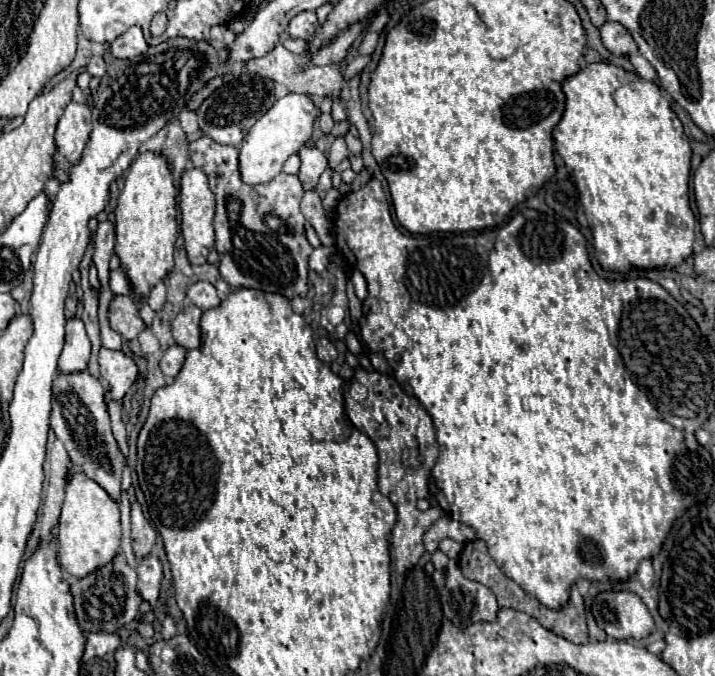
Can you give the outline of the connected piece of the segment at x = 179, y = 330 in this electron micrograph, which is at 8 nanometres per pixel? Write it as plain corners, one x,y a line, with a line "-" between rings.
188,305
172,321
172,337
178,345
194,349
200,345
200,315
202,309

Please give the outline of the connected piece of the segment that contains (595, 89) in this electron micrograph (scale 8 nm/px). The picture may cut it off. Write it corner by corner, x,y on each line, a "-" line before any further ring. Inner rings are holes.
590,63
584,69
580,69
576,75
570,75
562,81
562,91
566,95
566,109
560,119
560,123
554,127
554,143
556,143
556,153
564,159
564,165
576,183
576,189
580,193
580,201
584,205
584,213
588,219
588,225
594,235
594,247
596,253
620,253
630,261
630,265
640,267
640,269
654,269
654,267
676,267
680,265
688,255
692,255
692,243
696,237
696,217
690,209
690,199
688,199
688,181
690,181
690,139
684,135
682,125
678,117
672,117
670,101
662,95
660,87
652,81
642,79
638,73
626,71
618,65
612,63

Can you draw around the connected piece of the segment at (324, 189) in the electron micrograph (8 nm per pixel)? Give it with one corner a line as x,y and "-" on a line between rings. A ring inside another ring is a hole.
326,167
324,169
324,173
320,175
320,179
318,179
318,185
316,185
316,191
318,191
318,195
320,197
324,197
328,191
330,191
330,187
332,187
332,169
330,167

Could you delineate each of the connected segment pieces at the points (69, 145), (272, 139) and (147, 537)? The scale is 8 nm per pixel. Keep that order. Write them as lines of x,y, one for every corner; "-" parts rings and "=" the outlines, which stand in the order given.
68,103
64,109
64,115
58,121
56,127
56,149
62,153
70,163
78,161
82,157
82,149
86,147
86,141
90,139
92,119
90,119
90,107
82,103
=
290,93
278,99
246,133
238,147
238,161
240,161
240,177
248,185
260,185
272,181
280,171
284,161
298,153
298,149
312,137
312,127
318,111
308,95
=
138,503
132,505
132,549
136,559
148,557
152,553
152,547
156,543
156,531
142,515
142,509

